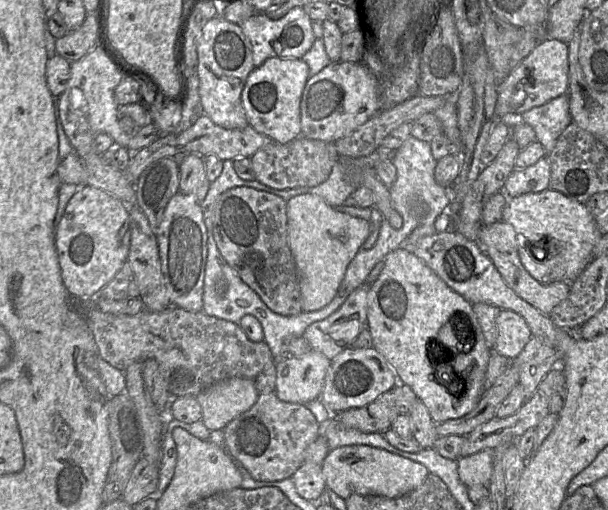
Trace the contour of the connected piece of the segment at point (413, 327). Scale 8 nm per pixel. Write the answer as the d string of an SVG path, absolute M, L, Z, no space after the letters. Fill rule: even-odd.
M404 247L390 252L382 262L380 274L368 286L367 327L372 336L373 347L394 370L398 384L408 385L413 390L436 424L465 416L476 407L484 393L484 381L492 351L486 343L472 303L451 289L419 257ZM447 323L451 327L454 325L457 349L463 349L463 352L458 351L456 358L447 356L441 342L437 340L439 330Z

